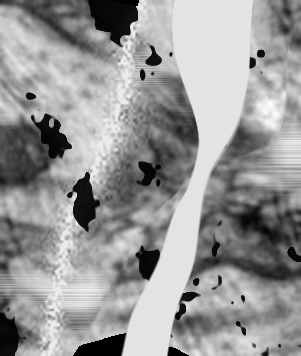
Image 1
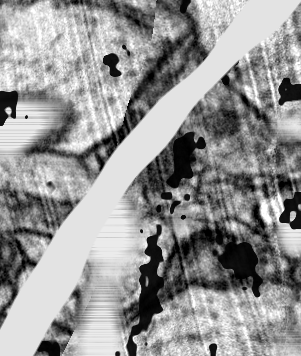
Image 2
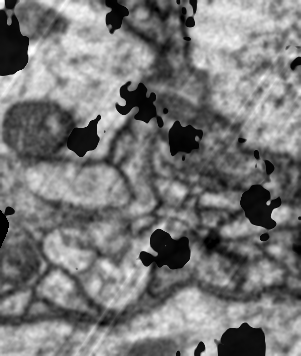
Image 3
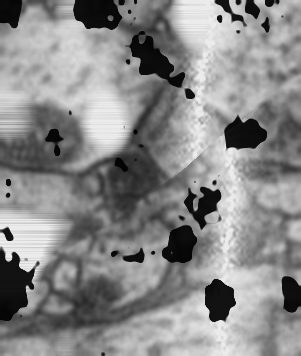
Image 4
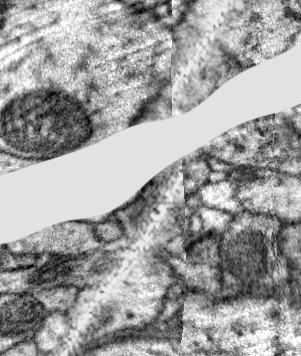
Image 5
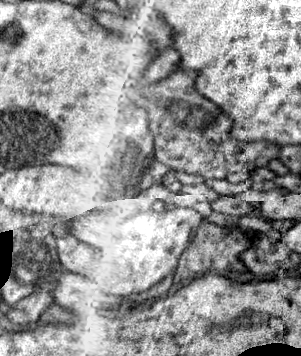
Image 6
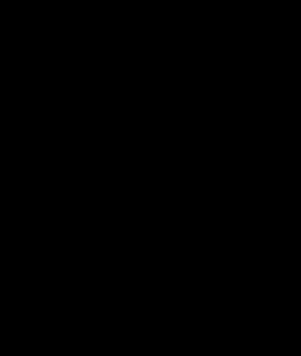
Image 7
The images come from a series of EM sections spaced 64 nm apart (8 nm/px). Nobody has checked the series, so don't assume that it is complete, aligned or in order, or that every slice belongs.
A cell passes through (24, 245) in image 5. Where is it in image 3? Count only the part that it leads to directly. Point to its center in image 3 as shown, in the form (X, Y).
(102, 187)

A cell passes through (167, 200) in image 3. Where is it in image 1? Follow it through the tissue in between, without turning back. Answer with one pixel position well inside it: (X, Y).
(160, 197)

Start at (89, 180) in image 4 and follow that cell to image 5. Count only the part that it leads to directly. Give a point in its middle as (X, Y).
(108, 227)

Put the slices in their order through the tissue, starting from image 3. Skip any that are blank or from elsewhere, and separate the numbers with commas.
3, 1, 6, 2, 4, 5

